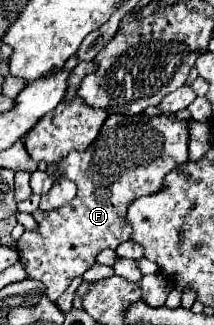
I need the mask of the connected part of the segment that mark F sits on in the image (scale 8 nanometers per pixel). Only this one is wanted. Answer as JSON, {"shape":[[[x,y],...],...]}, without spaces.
{"shape":[[[110,114],[90,148],[84,152],[70,152],[60,164],[48,166],[48,174],[52,176],[56,170],[62,170],[64,178],[74,180],[78,184],[78,194],[72,202],[58,210],[36,210],[32,216],[38,224],[36,230],[24,230],[18,240],[20,262],[26,268],[28,278],[40,280],[46,286],[46,294],[52,302],[70,286],[70,282],[82,276],[94,262],[96,256],[104,248],[116,250],[122,242],[132,238],[132,228],[126,222],[126,210],[138,196],[150,196],[164,188],[164,176],[178,166],[188,162],[188,122],[178,120],[172,114],[164,114],[158,118],[148,118],[146,114],[126,118],[120,114]]]}

